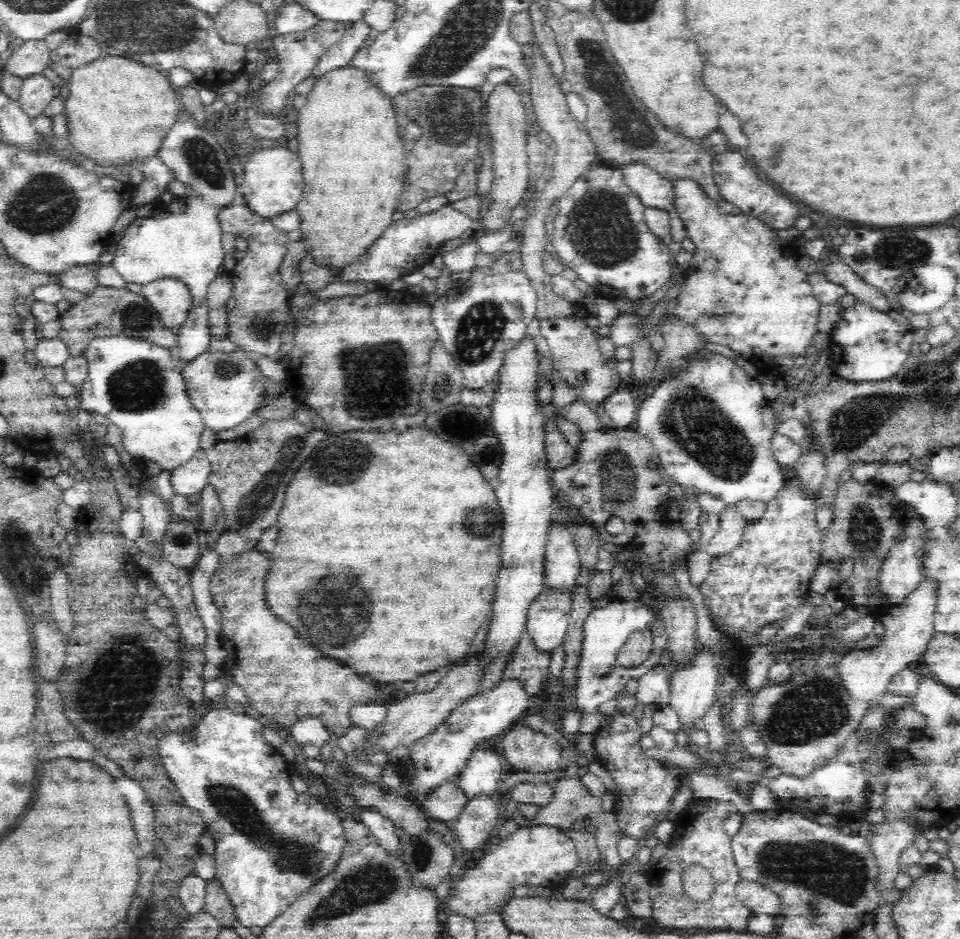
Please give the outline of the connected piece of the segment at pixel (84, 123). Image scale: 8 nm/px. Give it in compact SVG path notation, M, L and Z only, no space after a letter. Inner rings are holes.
M102 56L75 70L68 83L70 91L64 113L68 127L66 138L80 156L94 160L100 166L124 169L156 157L181 110L177 90L171 87L164 73L122 57Z

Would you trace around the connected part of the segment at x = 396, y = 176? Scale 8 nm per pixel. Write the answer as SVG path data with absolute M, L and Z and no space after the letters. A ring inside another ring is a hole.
M346 66L324 74L319 77L313 89L306 95L307 101L299 110L296 121L296 136L293 138L300 142L298 150L300 150L301 165L304 166L304 190L302 198L300 198L295 208L298 217L300 217L296 229L301 234L301 241L306 246L306 253L312 257L312 264L335 272L358 261L363 254L366 254L375 245L375 242L386 232L388 226L393 223L392 216L397 210L397 204L403 190L402 186L404 186L404 150L402 150L402 142L398 138L398 124L396 124L396 118L394 118L391 100L382 95L380 90L370 86L360 70Z

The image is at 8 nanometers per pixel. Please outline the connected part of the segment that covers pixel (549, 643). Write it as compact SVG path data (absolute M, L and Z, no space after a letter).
M543 590L527 610L525 633L540 652L551 653L565 638L572 595Z

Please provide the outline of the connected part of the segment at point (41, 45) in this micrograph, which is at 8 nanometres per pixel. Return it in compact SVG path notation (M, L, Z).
M44 39L26 41L19 49L4 56L1 68L21 80L26 80L47 68L50 57L51 50Z

